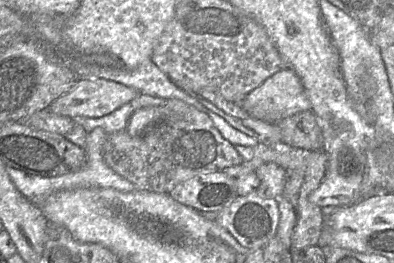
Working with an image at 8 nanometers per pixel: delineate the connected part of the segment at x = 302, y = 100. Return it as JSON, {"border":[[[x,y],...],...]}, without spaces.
{"border":[[[291,67],[269,77],[239,104],[251,117],[273,124],[296,113],[311,111],[302,81]]]}

